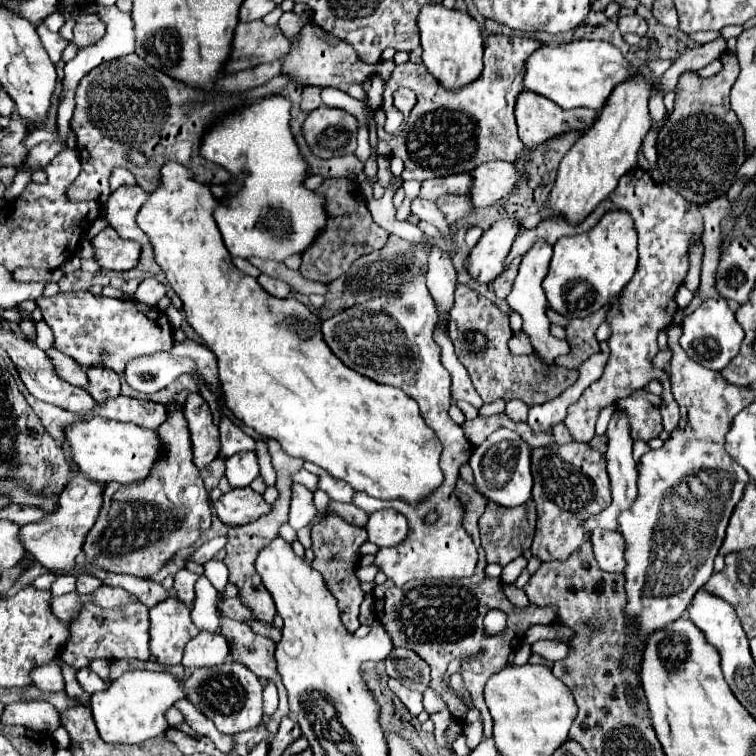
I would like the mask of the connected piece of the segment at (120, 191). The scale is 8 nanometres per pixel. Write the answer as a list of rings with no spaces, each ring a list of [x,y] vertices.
[[[121,186],[111,192],[107,200],[107,222],[123,240],[135,240],[147,244],[147,236],[135,224],[135,216],[147,200],[147,192],[141,186]]]

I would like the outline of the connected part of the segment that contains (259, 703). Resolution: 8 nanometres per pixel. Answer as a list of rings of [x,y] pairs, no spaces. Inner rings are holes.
[[[227,662],[211,668],[197,668],[185,680],[183,688],[187,700],[207,718],[211,718],[219,732],[223,734],[237,734],[245,730],[253,730],[261,724],[263,718],[263,684],[261,680],[241,662]]]

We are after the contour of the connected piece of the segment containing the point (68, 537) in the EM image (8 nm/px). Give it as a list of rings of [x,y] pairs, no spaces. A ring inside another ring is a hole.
[[[77,474],[59,494],[59,510],[55,510],[51,516],[41,518],[39,522],[21,526],[19,540],[25,546],[25,550],[31,552],[33,558],[37,558],[37,562],[43,564],[45,568],[73,570],[77,566],[75,558],[81,554],[83,540],[99,516],[101,502],[103,502],[103,486],[95,480]]]

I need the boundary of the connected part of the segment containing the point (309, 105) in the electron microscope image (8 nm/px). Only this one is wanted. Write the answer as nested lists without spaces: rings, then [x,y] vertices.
[[[303,88],[303,98],[301,98],[301,110],[303,112],[311,112],[315,108],[319,108],[321,102],[321,88]]]

